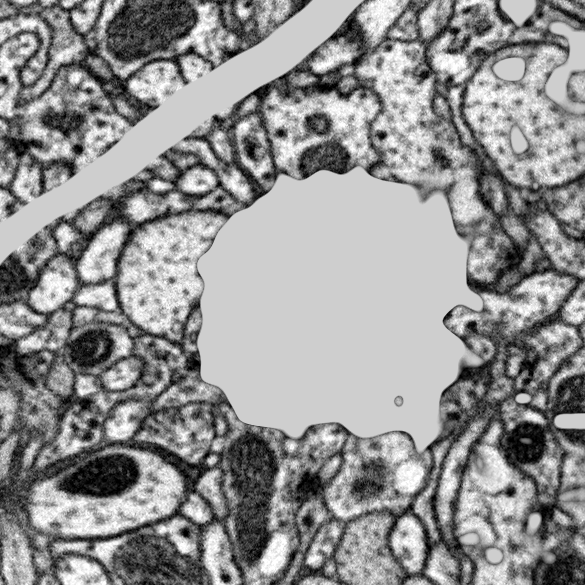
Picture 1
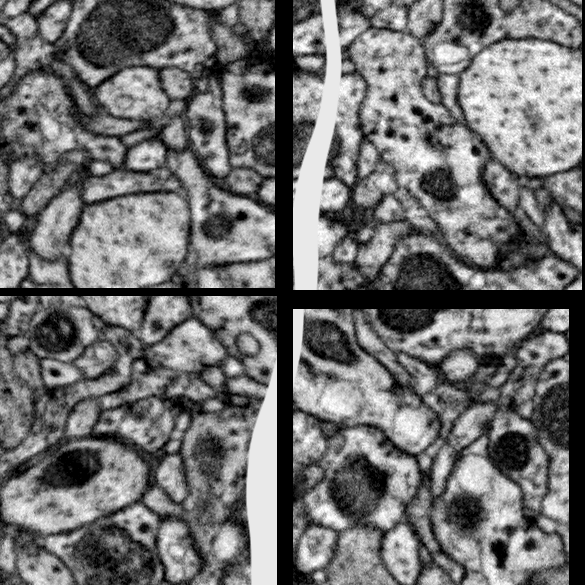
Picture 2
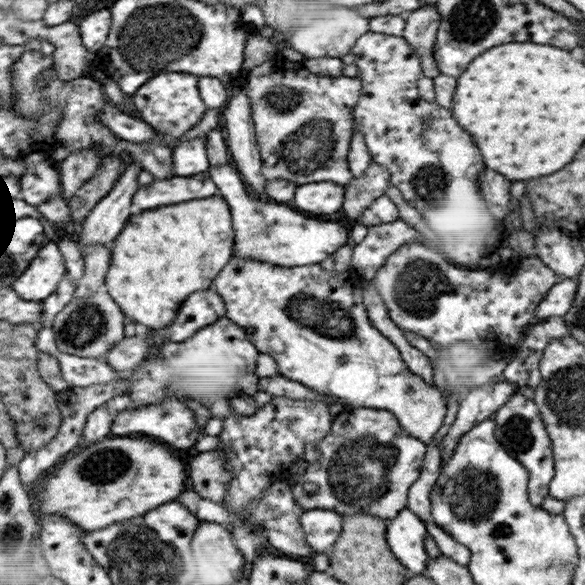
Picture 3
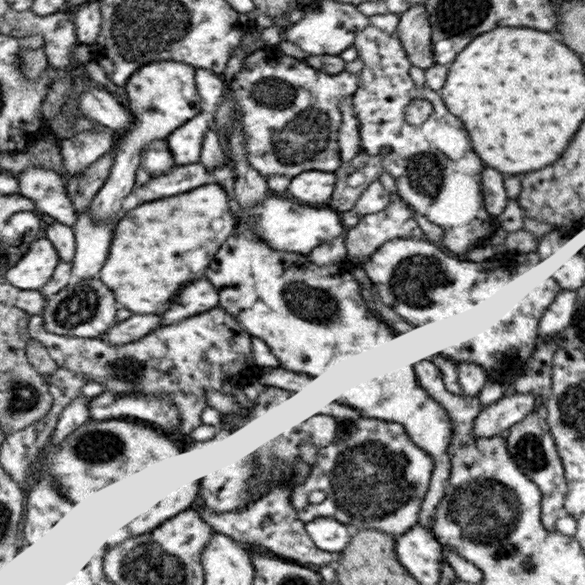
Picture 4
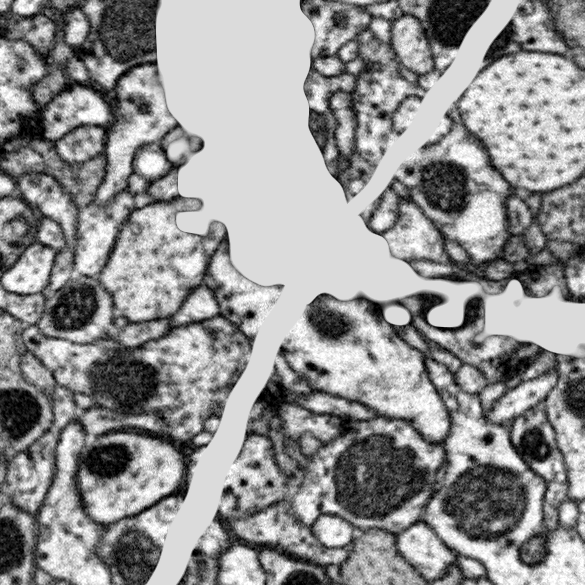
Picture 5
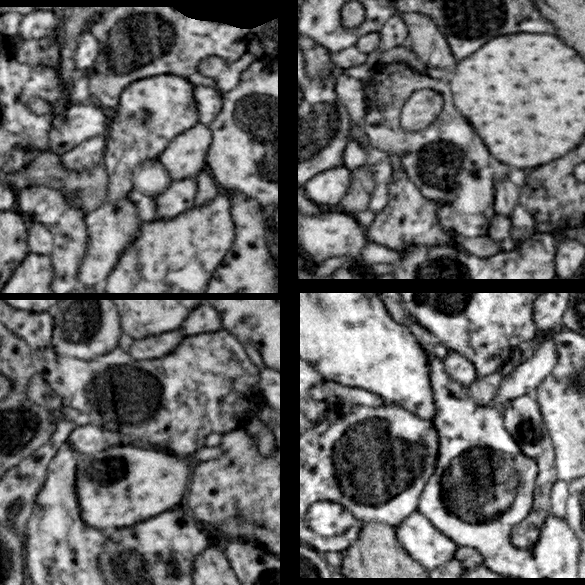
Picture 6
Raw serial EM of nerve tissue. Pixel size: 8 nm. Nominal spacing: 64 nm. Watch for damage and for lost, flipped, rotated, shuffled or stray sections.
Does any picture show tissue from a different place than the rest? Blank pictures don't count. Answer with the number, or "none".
none

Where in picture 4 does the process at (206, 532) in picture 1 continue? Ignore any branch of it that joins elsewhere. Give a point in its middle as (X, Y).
(229, 575)

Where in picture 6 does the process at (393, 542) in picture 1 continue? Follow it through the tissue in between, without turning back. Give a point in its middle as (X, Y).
(417, 536)

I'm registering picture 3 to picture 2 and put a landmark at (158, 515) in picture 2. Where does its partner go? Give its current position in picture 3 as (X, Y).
(190, 513)

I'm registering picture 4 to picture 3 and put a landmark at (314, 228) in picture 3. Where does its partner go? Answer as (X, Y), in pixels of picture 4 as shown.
(305, 215)

